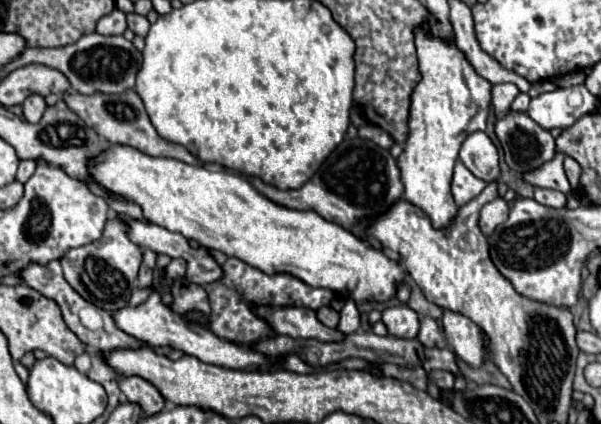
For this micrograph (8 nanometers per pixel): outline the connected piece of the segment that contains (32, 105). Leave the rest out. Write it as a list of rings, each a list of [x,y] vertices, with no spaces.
[[[32,93],[30,97],[26,97],[26,101],[22,103],[22,107],[24,107],[24,117],[30,123],[38,123],[40,117],[42,117],[42,113],[44,113],[44,109],[46,109],[46,101],[44,101],[42,95]]]

